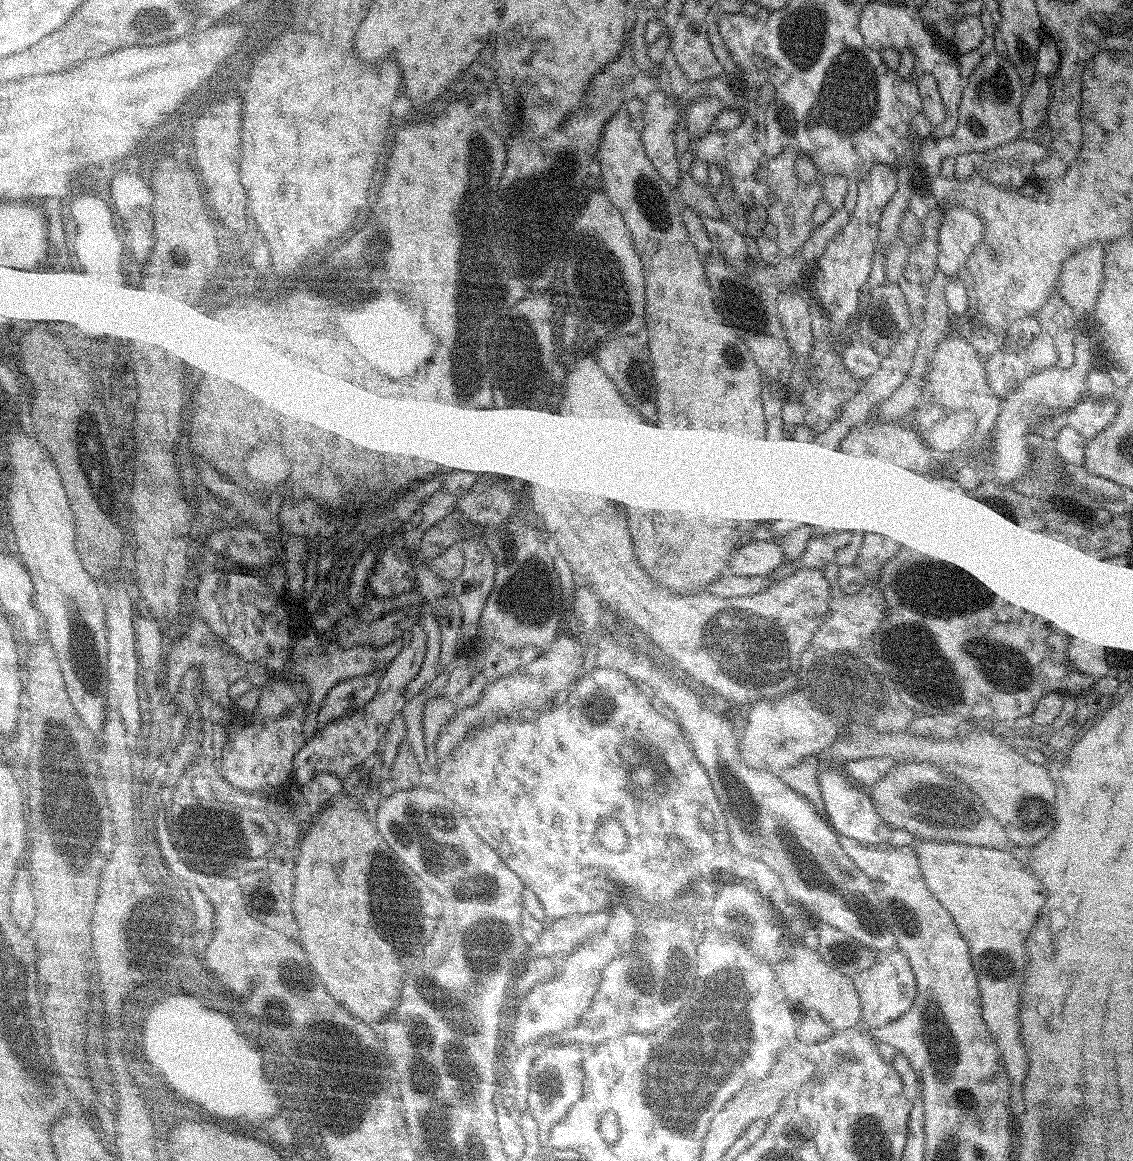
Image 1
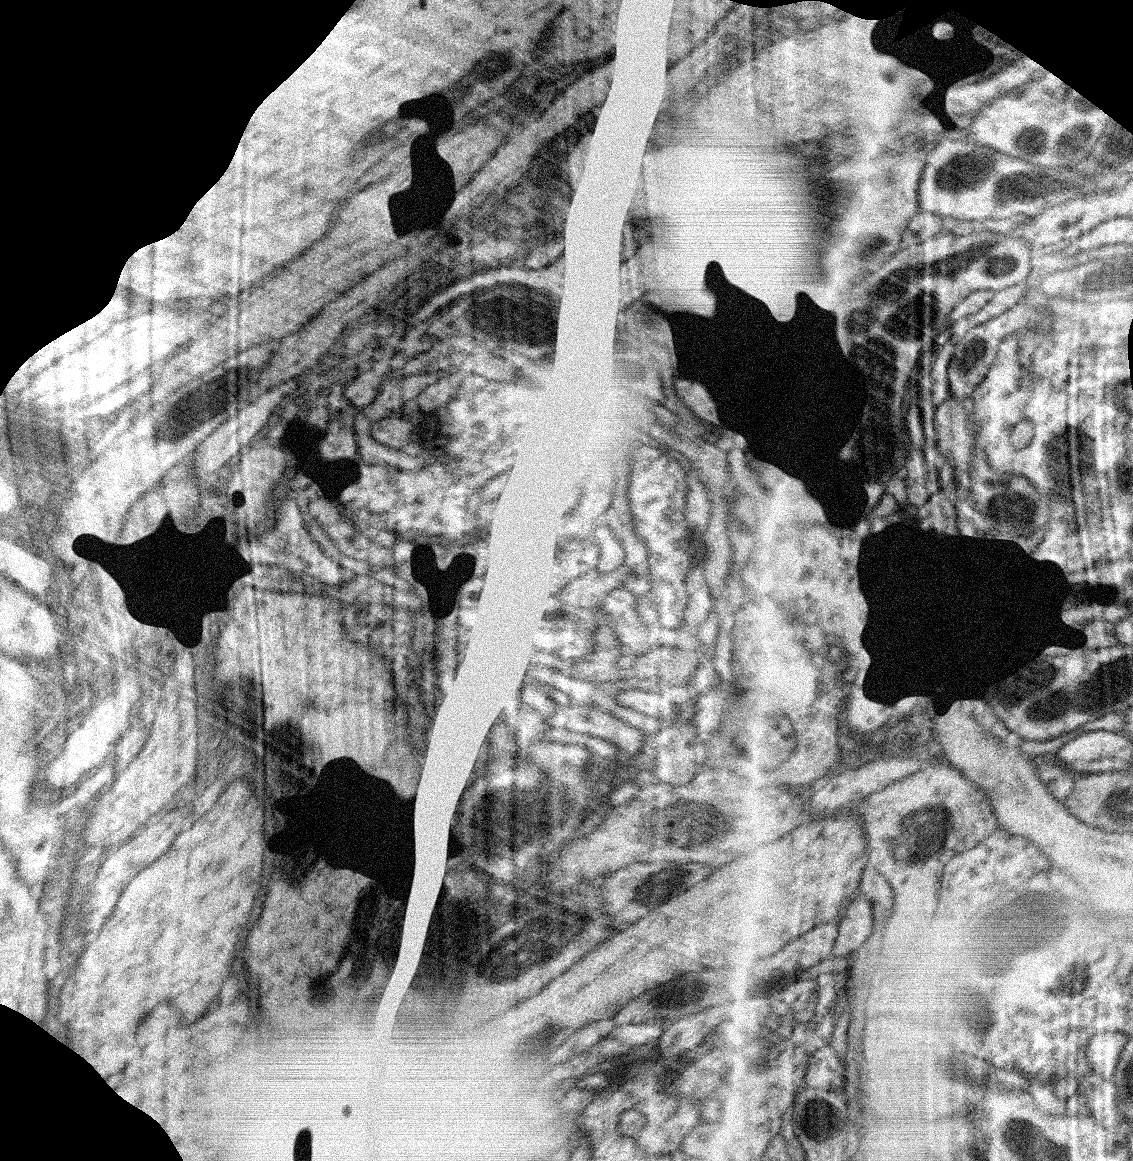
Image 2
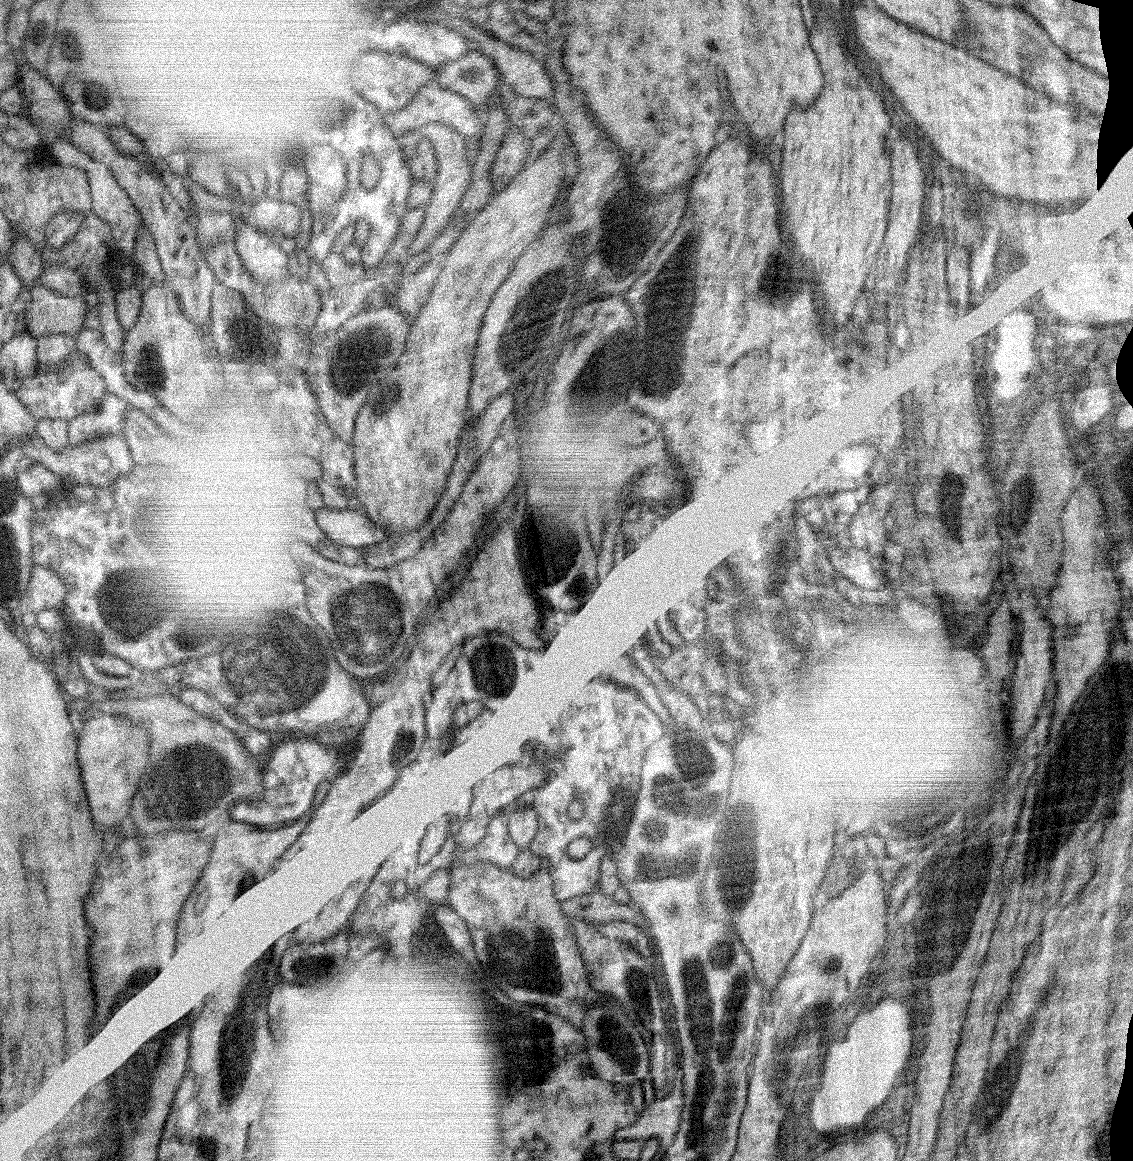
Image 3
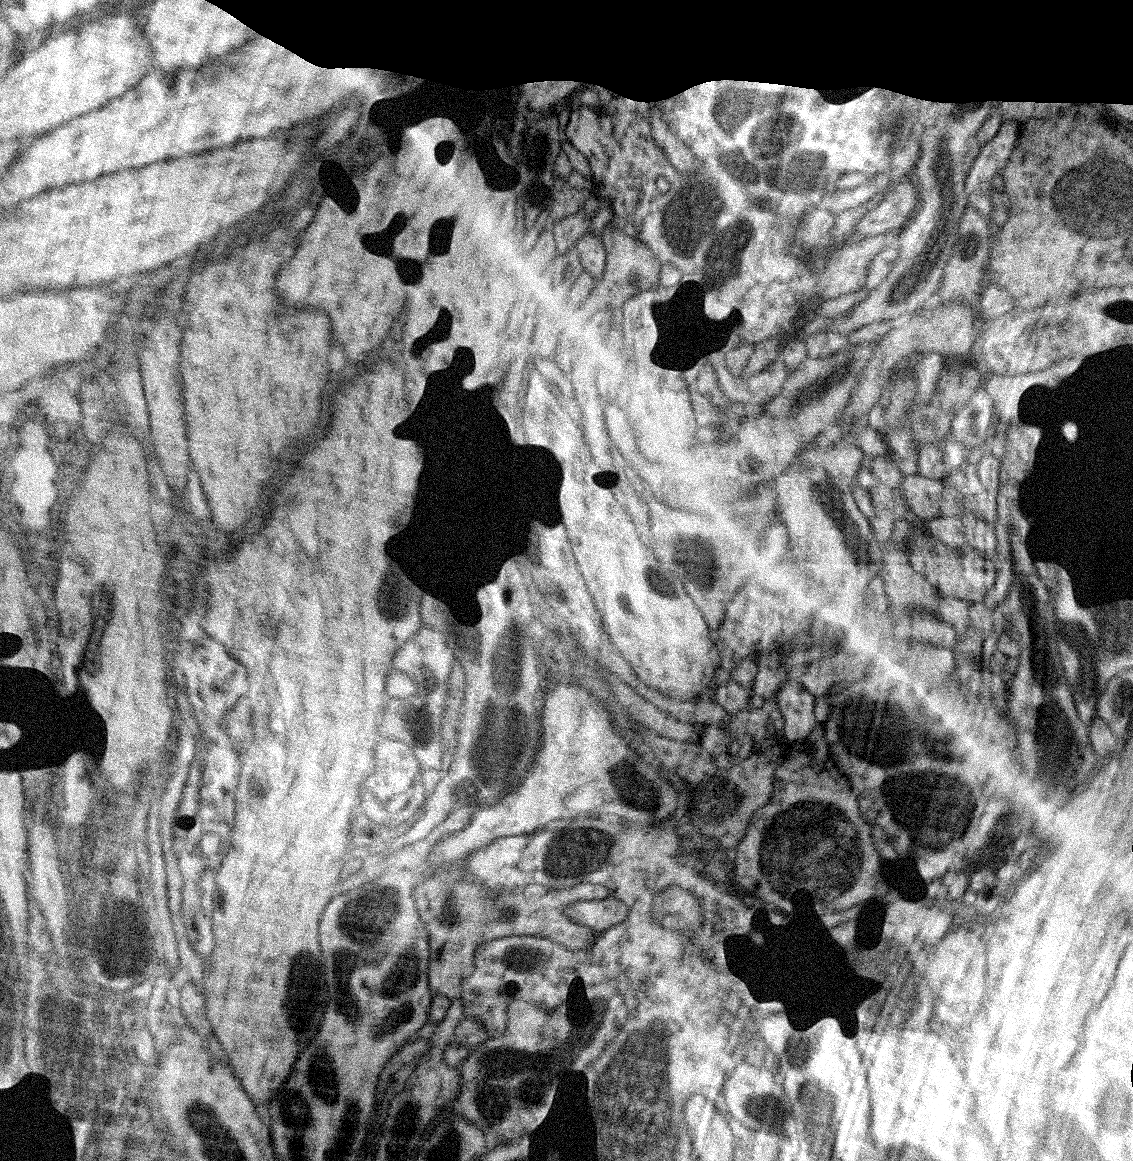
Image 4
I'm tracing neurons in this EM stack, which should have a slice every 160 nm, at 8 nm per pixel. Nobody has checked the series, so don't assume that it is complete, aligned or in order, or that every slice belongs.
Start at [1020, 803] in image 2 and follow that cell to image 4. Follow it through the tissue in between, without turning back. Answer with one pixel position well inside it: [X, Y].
[955, 964]

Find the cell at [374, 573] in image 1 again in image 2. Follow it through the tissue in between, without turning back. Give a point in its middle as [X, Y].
[573, 645]

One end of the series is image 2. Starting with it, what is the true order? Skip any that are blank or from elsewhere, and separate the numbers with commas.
2, 1, 3, 4

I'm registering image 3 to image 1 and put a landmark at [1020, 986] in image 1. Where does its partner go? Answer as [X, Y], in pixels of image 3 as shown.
[154, 1043]

